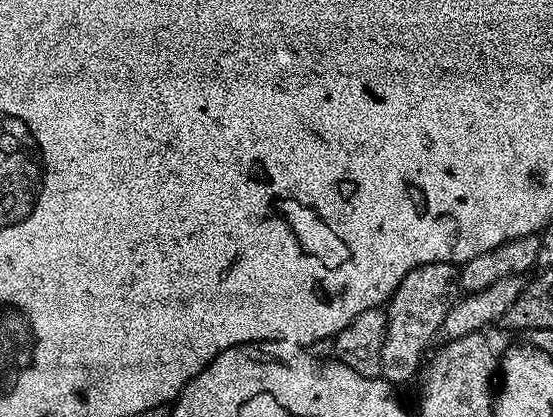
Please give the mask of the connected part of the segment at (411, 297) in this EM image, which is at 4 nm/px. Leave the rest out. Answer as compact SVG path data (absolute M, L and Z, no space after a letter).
M433 262L418 266L412 272L408 272L404 280L400 280L396 292L385 307L386 339L384 352L380 352L378 361L381 377L387 382L399 384L398 382L410 382L414 377L415 381L419 377L424 359L431 349L430 341L439 337L444 316L448 316L456 301L456 295L460 290L459 273L459 267L455 263Z

